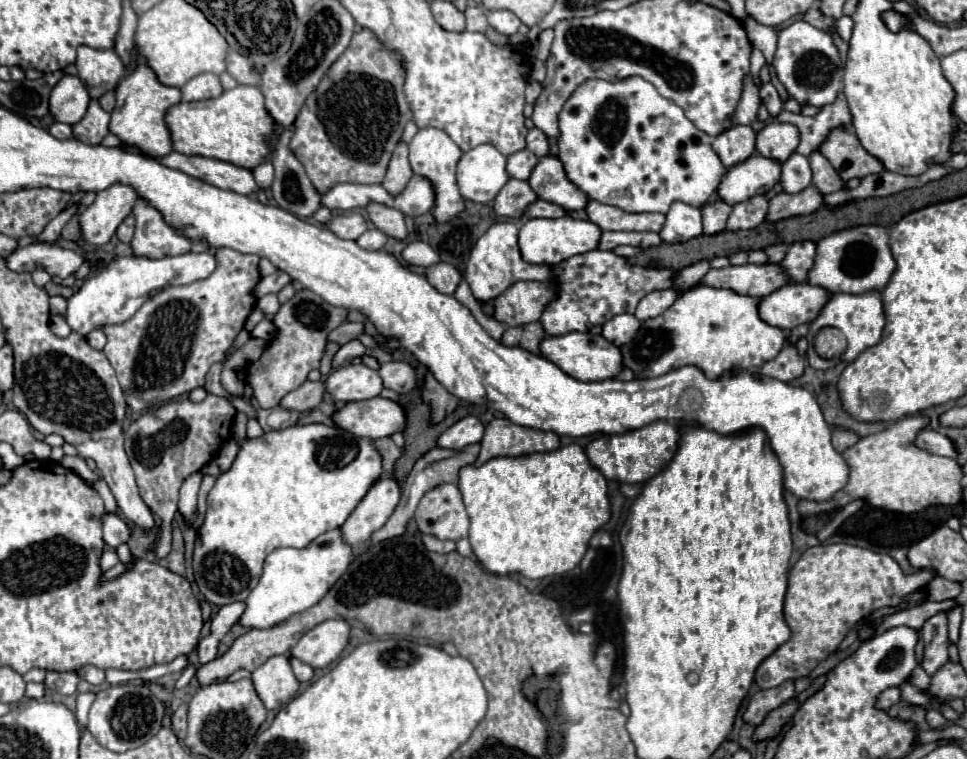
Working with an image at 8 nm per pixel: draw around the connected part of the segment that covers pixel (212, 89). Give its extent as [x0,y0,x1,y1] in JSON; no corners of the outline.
[181,73,223,101]

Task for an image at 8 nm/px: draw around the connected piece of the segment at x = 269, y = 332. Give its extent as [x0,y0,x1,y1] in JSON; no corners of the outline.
[251,317,275,339]

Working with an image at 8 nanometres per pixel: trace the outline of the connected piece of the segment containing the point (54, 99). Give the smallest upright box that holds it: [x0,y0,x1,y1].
[49,75,91,125]

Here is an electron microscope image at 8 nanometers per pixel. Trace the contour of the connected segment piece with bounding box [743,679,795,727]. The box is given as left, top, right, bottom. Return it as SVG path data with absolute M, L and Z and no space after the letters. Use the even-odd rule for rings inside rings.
M789 679L785 683L781 683L779 687L773 687L773 689L765 689L765 691L759 691L751 697L745 713L743 713L743 721L757 727L765 715L773 709L777 709L779 705L783 705L785 701L789 701L791 697L795 695L795 683Z

